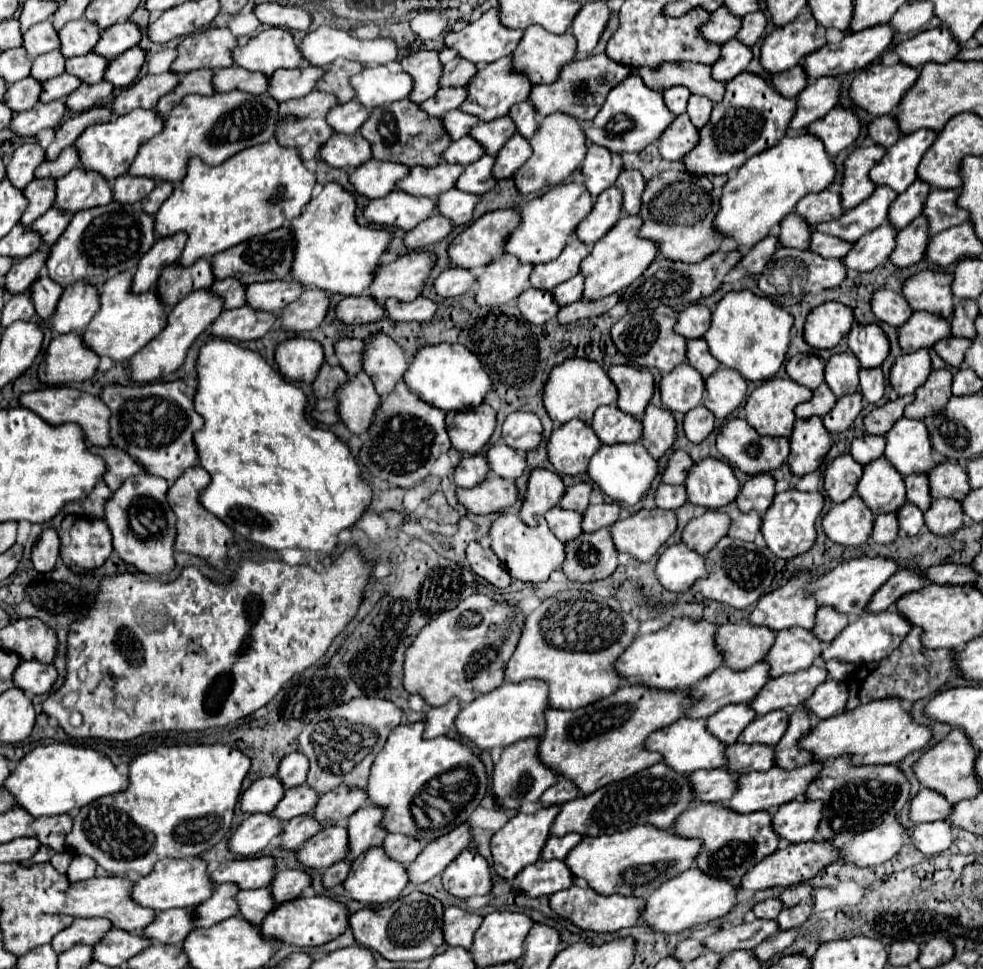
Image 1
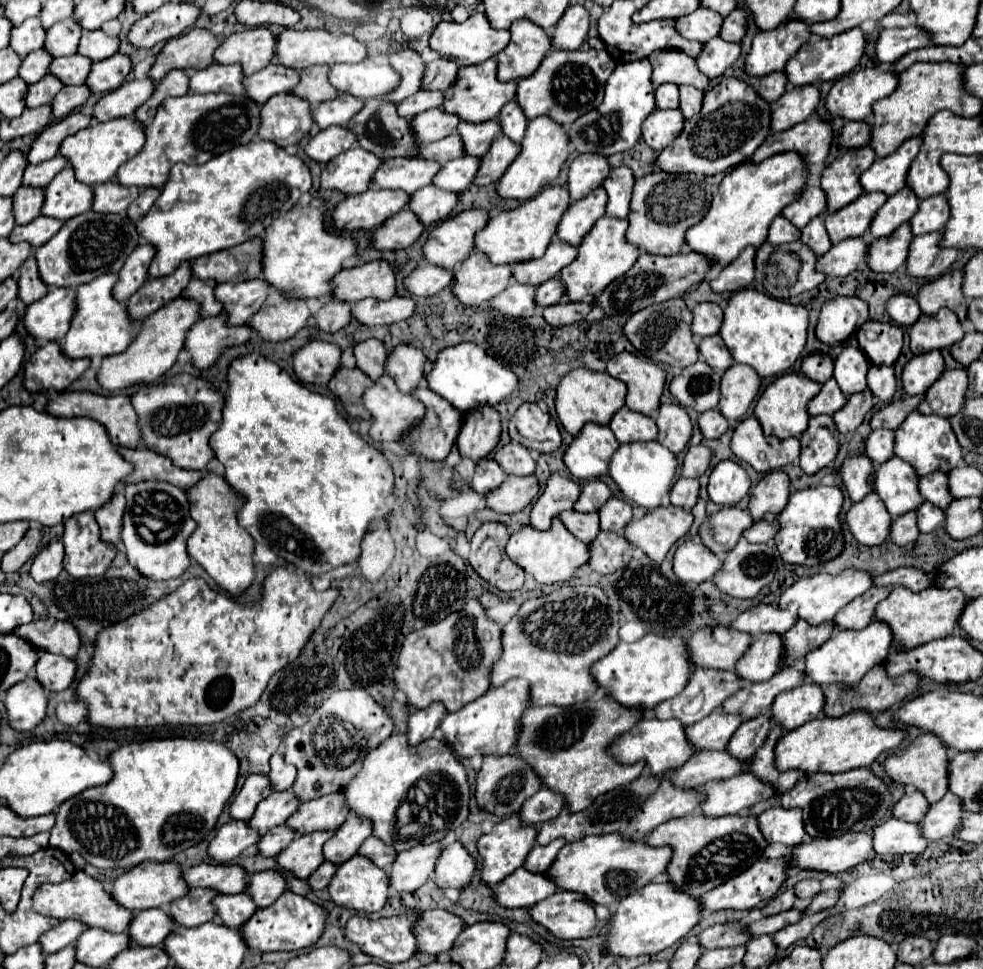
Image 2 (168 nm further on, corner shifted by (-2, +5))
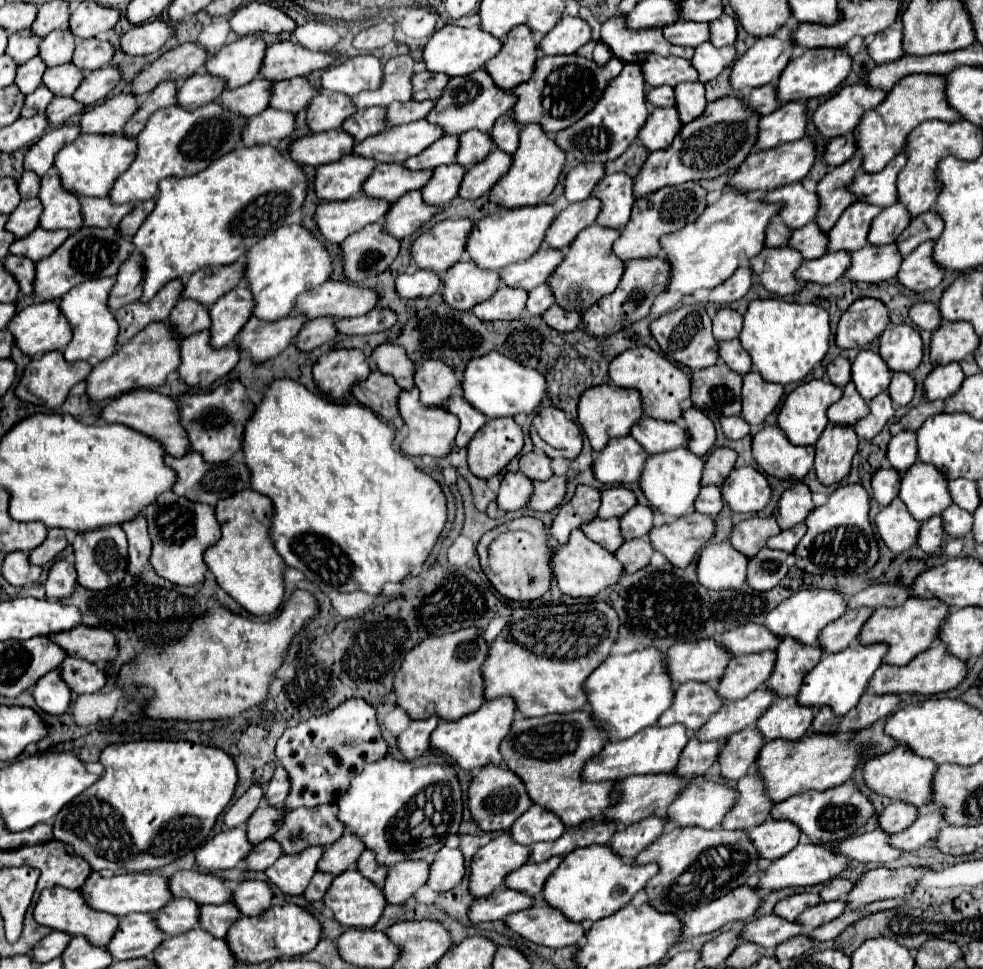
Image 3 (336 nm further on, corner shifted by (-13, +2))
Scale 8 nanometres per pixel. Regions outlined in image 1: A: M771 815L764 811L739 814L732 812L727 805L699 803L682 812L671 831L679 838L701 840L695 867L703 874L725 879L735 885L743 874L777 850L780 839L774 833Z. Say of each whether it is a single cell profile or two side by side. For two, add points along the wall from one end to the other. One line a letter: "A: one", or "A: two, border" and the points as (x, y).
A: one

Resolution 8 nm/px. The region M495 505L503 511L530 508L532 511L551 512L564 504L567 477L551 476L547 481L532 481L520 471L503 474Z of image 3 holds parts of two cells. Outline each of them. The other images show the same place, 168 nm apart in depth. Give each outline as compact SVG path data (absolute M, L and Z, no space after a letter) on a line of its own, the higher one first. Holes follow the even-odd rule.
M520 471L506 472L503 476L495 505L506 512L527 508L534 496L533 481Z
M554 475L547 481L533 481L534 496L531 496L528 508L542 513L561 507L564 504L567 484L566 475Z

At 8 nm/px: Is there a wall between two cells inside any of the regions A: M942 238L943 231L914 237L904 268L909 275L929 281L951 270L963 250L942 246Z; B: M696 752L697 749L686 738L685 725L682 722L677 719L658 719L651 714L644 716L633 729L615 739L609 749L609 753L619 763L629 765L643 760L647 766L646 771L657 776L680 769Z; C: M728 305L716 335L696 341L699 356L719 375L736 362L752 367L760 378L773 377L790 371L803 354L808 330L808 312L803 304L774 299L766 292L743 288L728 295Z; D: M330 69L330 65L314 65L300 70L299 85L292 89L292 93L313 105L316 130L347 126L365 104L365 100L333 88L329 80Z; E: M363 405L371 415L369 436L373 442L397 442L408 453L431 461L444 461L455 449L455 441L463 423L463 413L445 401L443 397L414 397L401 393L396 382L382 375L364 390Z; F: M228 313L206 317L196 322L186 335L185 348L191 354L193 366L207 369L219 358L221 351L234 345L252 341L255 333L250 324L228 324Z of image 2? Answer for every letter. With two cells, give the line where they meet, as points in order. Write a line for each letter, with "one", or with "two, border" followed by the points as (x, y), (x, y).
A: one
B: one
C: two, border (716, 334), (723, 340), (734, 361)
D: two, border (340, 93), (330, 100), (324, 100), (313, 108)
E: two, border (414, 398), (423, 405), (424, 413), (396, 439), (397, 441)
F: one

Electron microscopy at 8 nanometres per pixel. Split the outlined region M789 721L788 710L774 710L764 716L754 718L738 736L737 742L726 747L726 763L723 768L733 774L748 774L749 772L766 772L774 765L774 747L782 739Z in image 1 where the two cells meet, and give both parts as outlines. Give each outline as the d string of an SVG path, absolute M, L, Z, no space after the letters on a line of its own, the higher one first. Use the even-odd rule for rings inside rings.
M774 710L764 716L754 718L744 731L738 736L737 741L745 744L762 743L762 745L776 747L787 730L789 721L788 710Z
M735 742L726 747L726 763L723 768L733 774L766 772L774 765L774 747L762 743L745 744Z

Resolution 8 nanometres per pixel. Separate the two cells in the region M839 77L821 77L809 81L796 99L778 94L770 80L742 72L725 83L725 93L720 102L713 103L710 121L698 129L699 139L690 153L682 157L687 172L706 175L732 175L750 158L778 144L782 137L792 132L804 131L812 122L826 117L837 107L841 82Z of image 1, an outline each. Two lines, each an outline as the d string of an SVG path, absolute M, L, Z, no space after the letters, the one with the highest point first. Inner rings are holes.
M742 72L725 83L725 93L720 102L713 103L710 121L698 129L699 139L690 153L682 157L687 172L706 175L732 175L750 158L778 144L789 134L790 119L794 116L796 102L778 94L770 80Z
M821 77L809 81L805 90L796 96L796 110L790 119L789 129L792 134L804 131L812 122L826 117L837 107L841 82L839 77Z

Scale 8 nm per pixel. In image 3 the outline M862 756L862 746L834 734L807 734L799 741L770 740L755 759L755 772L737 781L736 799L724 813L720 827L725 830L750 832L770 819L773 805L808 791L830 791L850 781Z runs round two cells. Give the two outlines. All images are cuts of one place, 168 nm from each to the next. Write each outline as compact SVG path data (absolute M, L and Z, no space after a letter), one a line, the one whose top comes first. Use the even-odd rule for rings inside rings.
M807 734L799 741L770 740L755 759L755 771L764 782L764 793L772 805L808 791L830 791L850 781L862 756L862 746L834 734Z
M755 771L737 781L736 799L728 813L724 813L720 827L725 830L750 832L770 819L773 808L764 793L764 782Z

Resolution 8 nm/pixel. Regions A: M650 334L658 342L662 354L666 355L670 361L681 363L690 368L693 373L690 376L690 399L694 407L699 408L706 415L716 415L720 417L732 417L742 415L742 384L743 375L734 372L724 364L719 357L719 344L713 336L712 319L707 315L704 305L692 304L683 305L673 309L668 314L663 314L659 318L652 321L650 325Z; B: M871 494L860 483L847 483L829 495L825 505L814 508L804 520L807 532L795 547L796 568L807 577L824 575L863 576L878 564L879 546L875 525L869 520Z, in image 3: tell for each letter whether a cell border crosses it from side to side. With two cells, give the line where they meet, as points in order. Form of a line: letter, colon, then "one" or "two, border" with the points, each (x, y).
A: two, border (719, 358), (715, 363), (693, 371)
B: one

